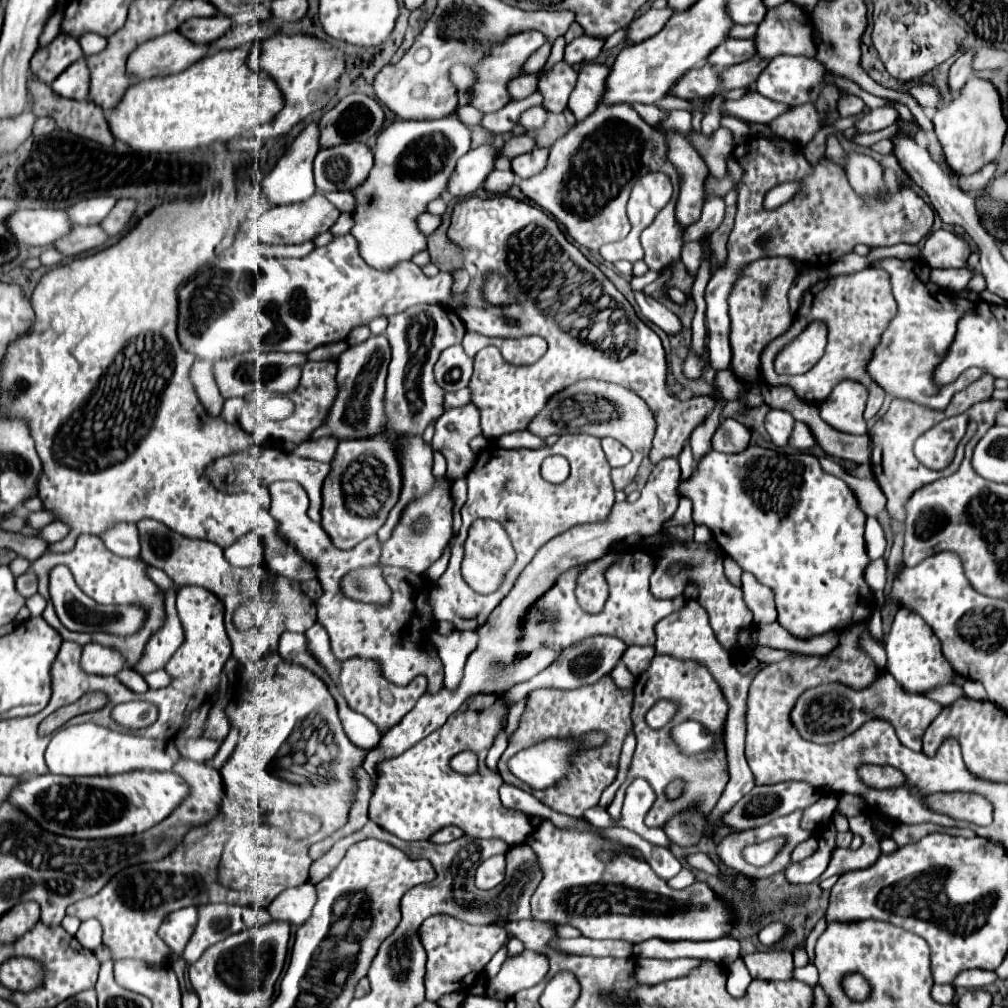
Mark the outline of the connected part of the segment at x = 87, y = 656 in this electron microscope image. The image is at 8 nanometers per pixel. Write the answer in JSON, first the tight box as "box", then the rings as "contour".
{"box":[81,643,125,675],"contour":[[[89,643],[83,647],[81,669],[91,675],[117,675],[121,669],[125,669],[125,659],[109,647]]]}

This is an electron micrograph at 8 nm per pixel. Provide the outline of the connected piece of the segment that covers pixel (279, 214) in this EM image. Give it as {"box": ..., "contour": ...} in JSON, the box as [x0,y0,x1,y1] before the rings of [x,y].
{"box":[249,191,341,245],"contour":[[[317,191],[309,201],[289,203],[289,205],[275,205],[269,211],[265,211],[261,217],[251,221],[249,237],[259,241],[259,243],[267,243],[267,245],[305,243],[305,241],[315,239],[319,233],[329,231],[339,215],[341,215],[341,211],[337,207],[333,207],[321,191]]]}

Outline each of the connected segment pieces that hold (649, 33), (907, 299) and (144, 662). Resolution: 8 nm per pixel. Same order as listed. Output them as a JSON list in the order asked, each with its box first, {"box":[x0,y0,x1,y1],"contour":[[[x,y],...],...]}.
[{"box":[627,7,673,43],"contour":[[[665,7],[665,9],[649,9],[645,11],[641,17],[637,17],[631,25],[629,25],[629,35],[627,39],[631,43],[639,43],[639,41],[645,41],[647,37],[653,37],[657,35],[665,23],[669,21],[669,17],[673,15],[673,9],[671,7]]]},{"box":[867,259,985,411],"contour":[[[885,259],[875,263],[875,267],[881,267],[887,273],[891,273],[891,289],[897,301],[897,313],[887,325],[885,333],[881,335],[881,341],[877,343],[873,357],[867,363],[867,373],[889,395],[941,411],[951,403],[953,393],[975,383],[985,373],[983,369],[967,369],[953,385],[947,385],[945,389],[937,389],[931,381],[937,361],[941,361],[945,349],[951,345],[955,337],[955,325],[961,319],[961,313],[965,313],[965,309],[973,309],[973,303],[969,299],[959,299],[951,295],[949,301],[943,301],[947,295],[943,295],[942,288],[929,280],[931,268],[920,259]]]},{"box":[135,591,183,675],"contour":[[[167,591],[165,607],[167,607],[165,625],[163,625],[163,629],[159,629],[157,633],[151,635],[151,639],[145,647],[145,653],[135,667],[135,671],[141,675],[151,673],[155,669],[163,669],[165,661],[171,659],[171,653],[175,653],[177,647],[183,642],[183,629],[179,619],[175,617],[177,611],[175,611],[175,593],[173,591]]]}]

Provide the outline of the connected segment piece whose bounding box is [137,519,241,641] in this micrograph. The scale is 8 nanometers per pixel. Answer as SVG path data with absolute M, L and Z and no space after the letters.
M141 519L137 527L141 533L141 557L147 565L165 571L179 585L205 587L225 603L225 627L229 629L233 641L233 613L241 603L241 599L239 599L239 589L235 589L235 581L231 575L233 567L223 557L223 549L211 541L187 539L179 533L173 533L171 529L167 529L163 523L157 523L155 519Z

